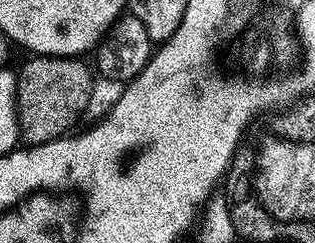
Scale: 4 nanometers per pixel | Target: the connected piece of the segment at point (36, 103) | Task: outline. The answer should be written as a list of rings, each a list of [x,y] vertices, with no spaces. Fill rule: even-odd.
[[[33,56],[17,74],[17,123],[29,146],[68,135],[93,98],[94,71],[77,56]]]

